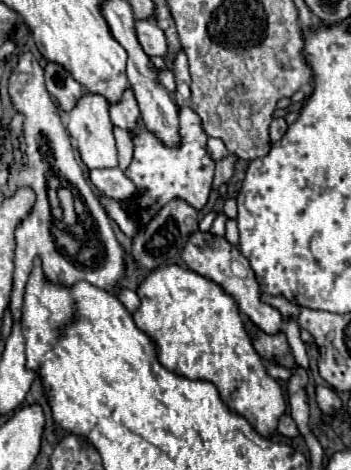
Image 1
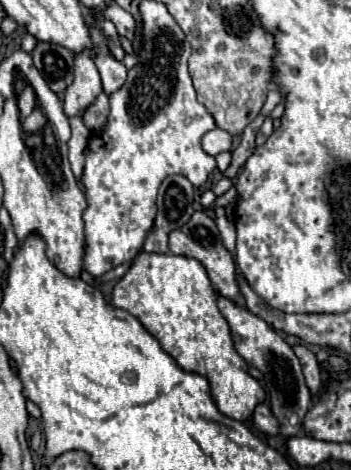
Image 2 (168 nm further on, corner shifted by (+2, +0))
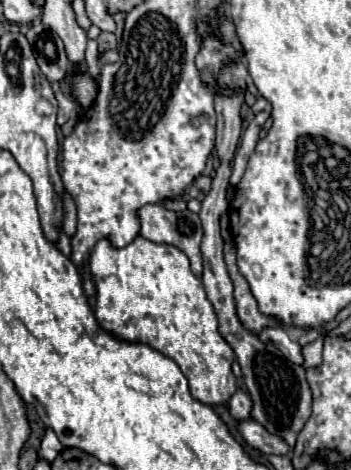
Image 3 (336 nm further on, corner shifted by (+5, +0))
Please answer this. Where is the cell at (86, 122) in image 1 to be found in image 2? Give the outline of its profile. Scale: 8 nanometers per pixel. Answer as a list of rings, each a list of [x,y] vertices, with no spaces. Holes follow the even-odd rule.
[[[83,49],[81,53],[75,53],[75,79],[65,89],[65,113],[67,117],[83,115],[83,111],[95,101],[95,97],[101,93],[101,77],[93,63],[91,51]]]

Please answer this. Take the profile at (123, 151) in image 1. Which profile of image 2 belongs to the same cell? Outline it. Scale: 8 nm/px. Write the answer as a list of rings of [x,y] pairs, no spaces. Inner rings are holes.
[[[101,91],[101,95],[95,99],[95,103],[89,105],[87,111],[83,113],[83,123],[89,131],[91,129],[103,129],[107,115],[109,115],[109,97],[105,91]]]

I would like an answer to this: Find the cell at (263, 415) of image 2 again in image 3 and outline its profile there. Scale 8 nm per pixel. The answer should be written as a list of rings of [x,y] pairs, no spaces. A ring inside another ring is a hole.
[[[238,389],[238,391],[232,395],[232,399],[228,401],[228,405],[230,405],[230,413],[232,413],[238,421],[252,417],[252,415],[250,415],[250,411],[252,411],[252,399],[250,399],[248,393],[244,393],[242,389]]]

